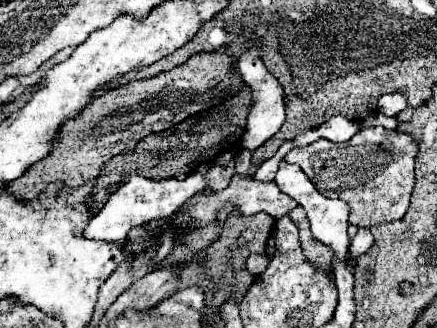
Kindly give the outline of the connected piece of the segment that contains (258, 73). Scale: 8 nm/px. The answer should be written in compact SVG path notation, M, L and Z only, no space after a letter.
M249 49L249 53L241 55L241 59L235 63L235 69L239 69L239 73L243 75L243 81L251 87L251 109L249 109L249 117L247 117L247 129L245 129L245 137L243 137L243 149L255 151L257 147L261 147L269 137L273 137L279 127L285 121L285 105L283 105L283 87L281 83L275 79L275 75L271 75L267 71L267 67L263 65L261 57L259 57L259 49Z

